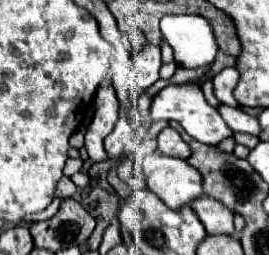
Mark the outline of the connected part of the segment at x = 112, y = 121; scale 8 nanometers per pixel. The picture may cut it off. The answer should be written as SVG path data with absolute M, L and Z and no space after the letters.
M98 87L94 95L94 119L88 125L88 131L84 135L84 147L88 151L88 157L98 163L106 159L104 151L104 137L114 129L118 121L118 99L114 87Z

